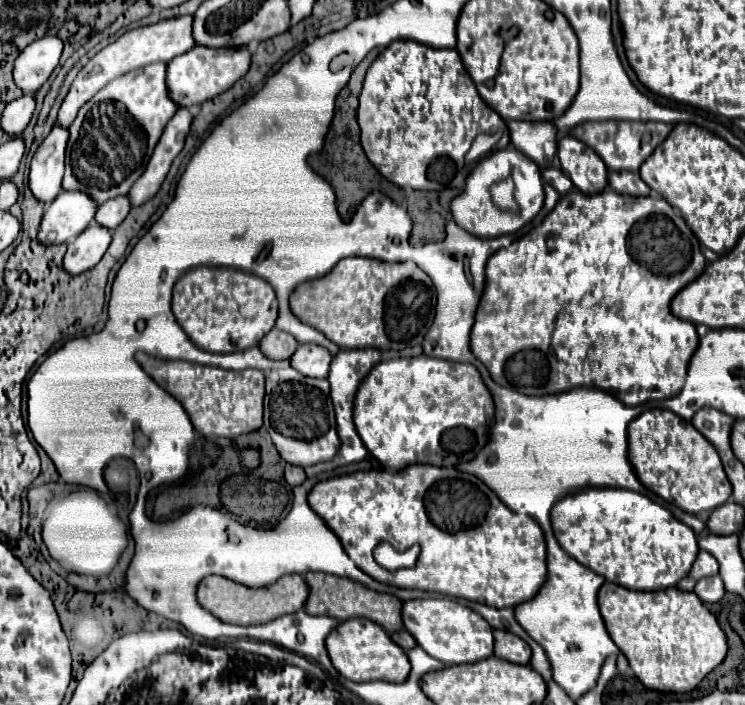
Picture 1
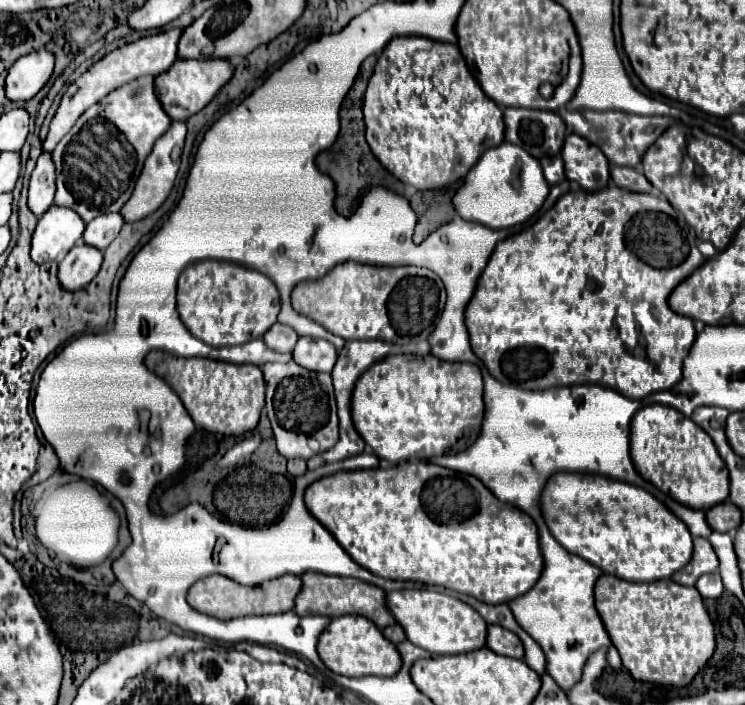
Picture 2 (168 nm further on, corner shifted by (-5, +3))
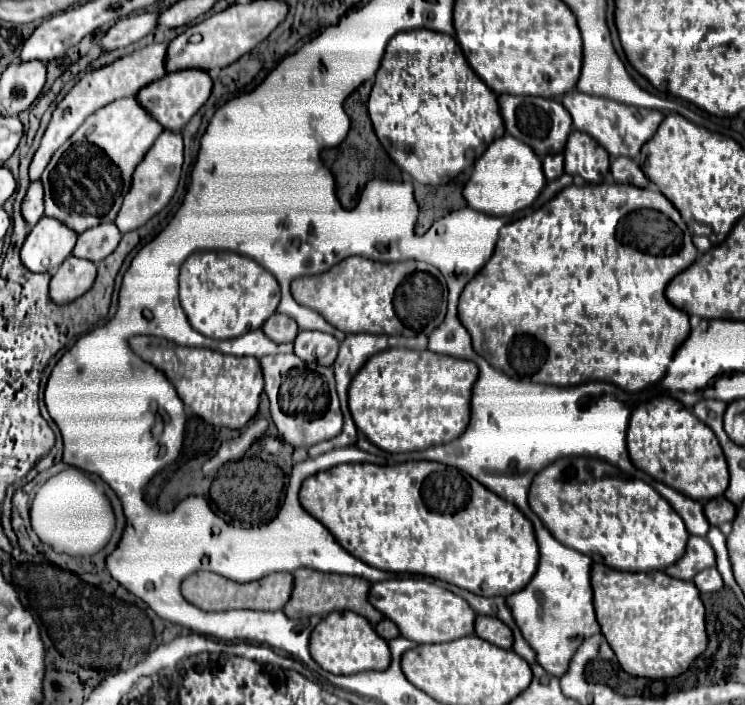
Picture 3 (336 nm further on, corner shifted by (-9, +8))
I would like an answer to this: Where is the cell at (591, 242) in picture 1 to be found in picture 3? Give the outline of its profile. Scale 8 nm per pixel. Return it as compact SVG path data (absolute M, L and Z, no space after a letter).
M571 185L565 187L561 193L557 193L549 203L543 207L527 213L523 219L517 219L513 223L507 223L497 239L497 247L493 257L485 263L485 267L469 281L469 285L463 289L461 299L459 299L459 319L467 327L473 339L473 349L483 355L495 369L503 371L505 375L519 379L519 381L533 381L533 383L549 383L549 385L575 385L575 383L585 383L583 379L591 379L587 373L581 373L583 369L593 369L593 379L599 381L609 381L625 391L641 391L649 385L659 383L667 367L681 343L689 337L691 325L689 325L689 315L683 313L681 309L673 307L665 299L665 287L669 281L685 271L689 265L695 263L697 259L697 247L693 245L693 233L681 219L679 211L675 205L659 191L651 189L639 189L633 185Z

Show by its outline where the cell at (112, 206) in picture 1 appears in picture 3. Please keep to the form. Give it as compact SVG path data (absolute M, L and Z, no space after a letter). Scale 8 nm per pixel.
M99 223L79 235L73 255L83 259L93 259L95 263L99 263L101 259L111 255L111 251L115 251L119 241L121 241L121 231L117 229L115 223Z

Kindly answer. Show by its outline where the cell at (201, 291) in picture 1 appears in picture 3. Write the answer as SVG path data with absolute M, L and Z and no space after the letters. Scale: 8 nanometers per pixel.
M201 251L187 257L181 267L179 295L193 329L215 339L233 339L261 329L281 301L275 277L253 259L231 251Z

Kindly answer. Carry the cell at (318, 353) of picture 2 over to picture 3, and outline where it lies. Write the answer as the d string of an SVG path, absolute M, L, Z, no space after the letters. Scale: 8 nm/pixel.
M299 331L295 339L295 353L309 363L333 365L339 343L333 335L323 331Z

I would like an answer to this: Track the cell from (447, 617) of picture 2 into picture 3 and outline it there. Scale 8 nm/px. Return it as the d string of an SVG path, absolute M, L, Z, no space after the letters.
M389 579L389 581L381 581L375 583L371 587L371 603L389 619L393 619L401 631L403 637L415 641L415 643L449 643L453 639L461 639L467 637L475 631L475 619L477 613L471 609L471 605L461 599L459 595L451 593L449 589L443 589L435 583L423 581L423 579Z

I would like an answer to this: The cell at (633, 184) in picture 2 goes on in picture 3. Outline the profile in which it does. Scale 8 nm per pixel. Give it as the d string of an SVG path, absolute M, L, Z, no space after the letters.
M617 157L611 163L611 175L617 183L627 183L627 185L637 185L637 187L647 187L649 185L649 179L645 177L645 173L641 171L641 167L635 159Z

